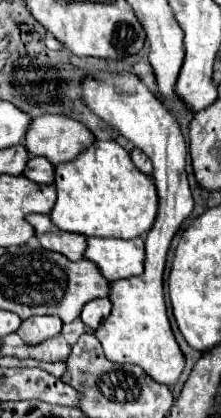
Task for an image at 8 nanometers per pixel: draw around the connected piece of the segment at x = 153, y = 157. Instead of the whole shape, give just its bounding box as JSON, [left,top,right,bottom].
[82,73,194,385]

